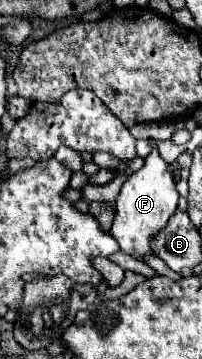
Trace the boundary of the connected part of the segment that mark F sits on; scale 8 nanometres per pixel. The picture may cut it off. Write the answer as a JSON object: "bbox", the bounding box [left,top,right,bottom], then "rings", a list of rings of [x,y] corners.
{"bbox":[110,149,178,261],"rings":[[[152,149],[152,153],[144,161],[146,161],[144,167],[132,173],[122,185],[120,195],[116,199],[114,223],[110,229],[110,235],[116,237],[120,251],[138,261],[146,259],[148,255],[156,255],[152,253],[152,241],[156,239],[156,233],[160,233],[160,229],[168,225],[178,205],[178,191],[174,187],[170,165],[160,157],[156,149]]]}

